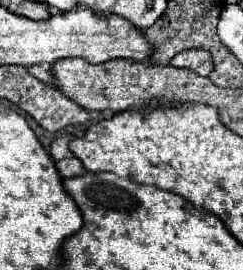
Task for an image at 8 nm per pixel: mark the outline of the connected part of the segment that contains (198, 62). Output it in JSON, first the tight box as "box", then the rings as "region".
{"box":[171,48,213,76],"region":[[[203,48],[179,52],[177,56],[173,56],[171,64],[173,64],[173,66],[179,66],[179,68],[189,68],[189,70],[201,74],[201,76],[209,76],[211,70],[213,70],[211,52],[207,52],[207,50],[203,50]]]}

